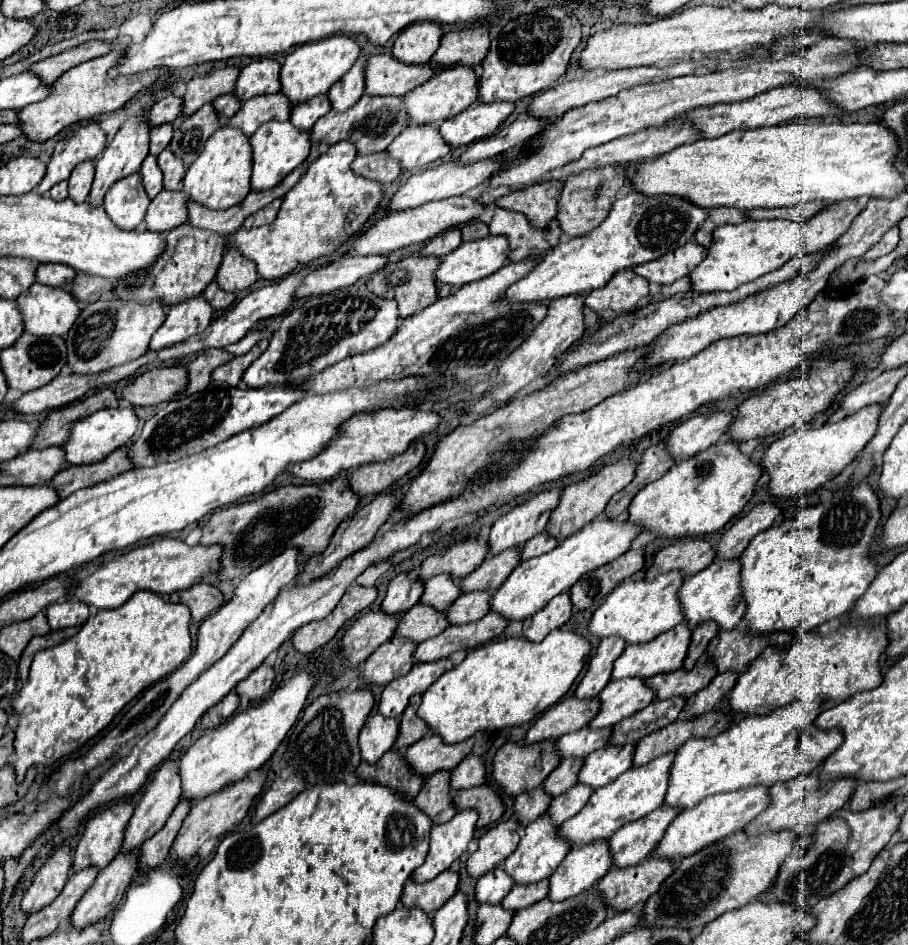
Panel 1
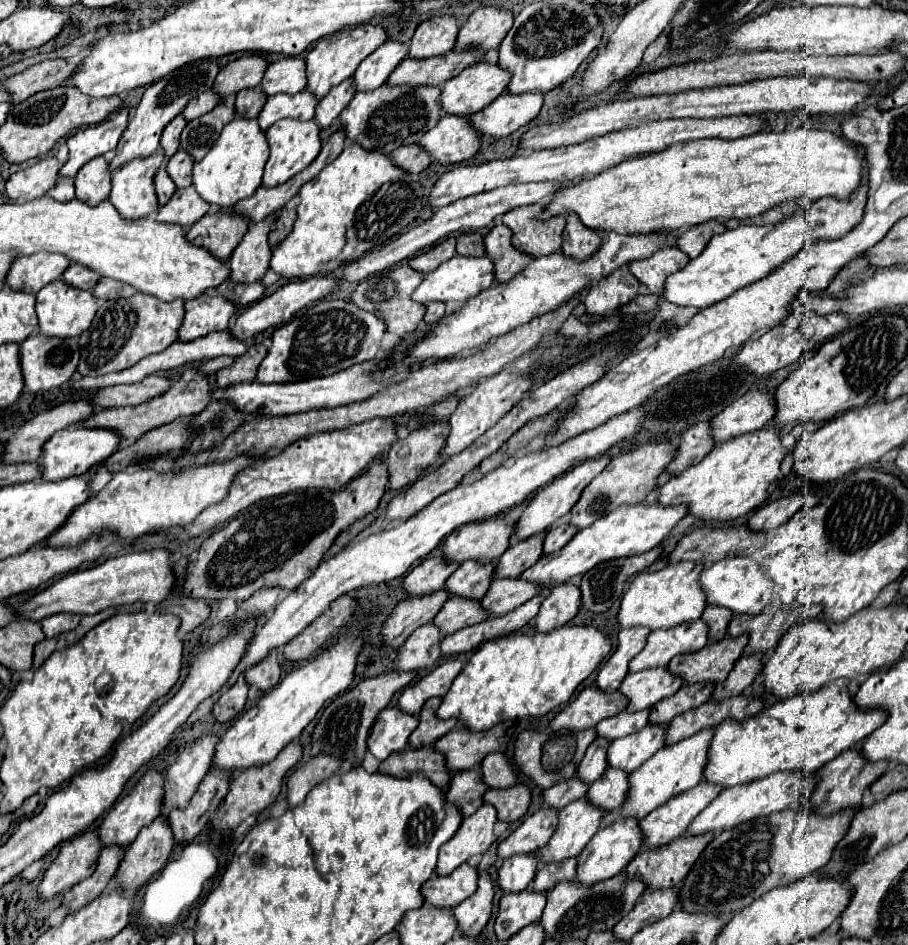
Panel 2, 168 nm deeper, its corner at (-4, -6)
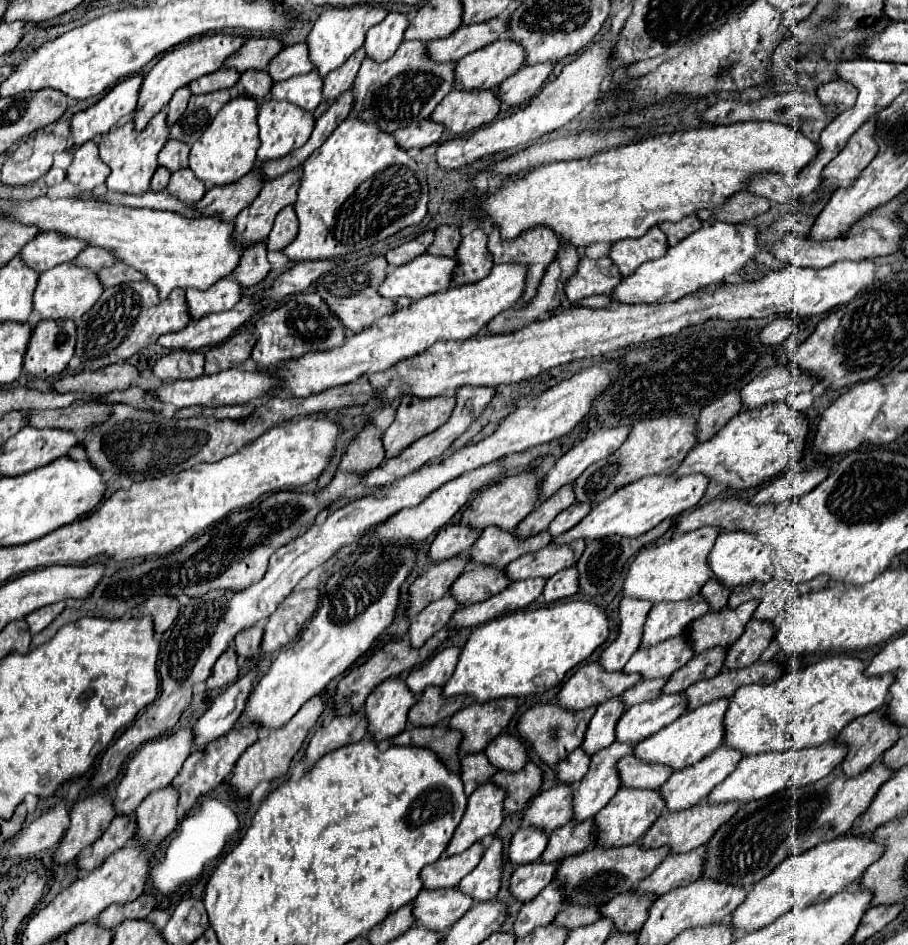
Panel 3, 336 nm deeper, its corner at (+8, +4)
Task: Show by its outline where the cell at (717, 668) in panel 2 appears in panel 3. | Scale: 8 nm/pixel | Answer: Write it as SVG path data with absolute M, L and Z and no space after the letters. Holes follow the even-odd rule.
M748 601L736 609L726 607L720 611L710 611L694 621L688 629L688 639L694 647L694 653L702 653L714 645L730 647L744 633L744 627L752 619L756 607L758 601Z

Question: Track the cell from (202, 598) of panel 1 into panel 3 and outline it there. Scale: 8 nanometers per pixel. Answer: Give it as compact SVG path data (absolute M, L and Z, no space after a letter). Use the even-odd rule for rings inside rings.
M160 595L160 597L150 597L146 603L136 605L132 609L132 617L138 619L144 615L150 615L154 619L154 633L160 639L162 633L174 623L178 611L180 611L180 603L174 597Z

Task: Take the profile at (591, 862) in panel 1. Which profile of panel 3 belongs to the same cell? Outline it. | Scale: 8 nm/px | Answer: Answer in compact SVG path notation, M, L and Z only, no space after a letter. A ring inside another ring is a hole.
M620 789L610 803L596 815L596 845L604 847L622 847L638 843L648 827L660 817L664 809L664 797L660 797L658 789Z

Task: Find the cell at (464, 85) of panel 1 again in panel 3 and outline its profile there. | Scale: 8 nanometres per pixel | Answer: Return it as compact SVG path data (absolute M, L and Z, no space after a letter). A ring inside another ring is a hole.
M498 39L458 61L456 85L464 89L496 87L524 65L524 49L512 39Z

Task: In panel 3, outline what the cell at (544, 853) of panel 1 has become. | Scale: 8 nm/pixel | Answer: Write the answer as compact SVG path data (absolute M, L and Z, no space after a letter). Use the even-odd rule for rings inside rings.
M614 741L592 755L590 771L580 785L574 787L574 819L582 821L594 817L618 793L622 785L620 775L616 773L616 761L624 755L632 755L634 747L636 743Z

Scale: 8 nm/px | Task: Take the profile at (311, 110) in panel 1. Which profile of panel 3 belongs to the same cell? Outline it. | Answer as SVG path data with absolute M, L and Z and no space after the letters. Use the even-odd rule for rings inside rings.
M360 47L358 51L354 51L348 57L348 61L342 67L334 69L332 73L328 73L324 77L324 99L326 101L332 101L332 99L340 97L344 91L348 91L352 87L352 83L356 79L356 73L358 73L364 57L366 57L364 47Z

